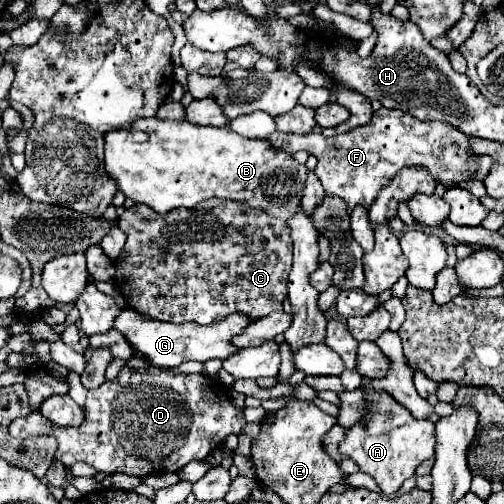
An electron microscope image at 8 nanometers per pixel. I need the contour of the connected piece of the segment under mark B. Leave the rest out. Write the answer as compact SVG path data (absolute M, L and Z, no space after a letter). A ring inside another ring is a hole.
M137 119L129 129L107 131L105 139L105 167L111 179L119 185L119 189L133 199L135 203L151 207L159 215L167 215L177 207L193 209L197 203L221 197L231 201L247 203L251 209L265 211L277 219L291 219L299 211L299 203L303 199L303 189L307 183L309 169L293 159L293 153L273 147L269 141L243 139L229 127L201 127L191 125L187 121L167 121L167 119Z

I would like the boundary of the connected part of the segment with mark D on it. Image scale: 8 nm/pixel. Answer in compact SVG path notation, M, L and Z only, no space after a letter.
M131 357L129 359L129 367L123 367L119 377L115 379L115 383L119 387L107 387L107 381L95 389L87 393L87 403L85 403L85 423L83 427L77 429L72 427L59 427L47 419L43 419L43 415L39 415L39 411L27 415L27 417L19 417L9 425L9 433L17 439L29 439L29 437L37 437L37 435L51 435L57 439L57 453L55 459L61 461L65 467L81 461L91 465L93 469L97 469L99 473L105 475L113 475L113 473L125 473L125 475L151 475L151 473L161 473L161 471L179 471L181 467L185 467L191 461L201 461L207 459L215 449L219 449L225 441L225 437L229 435L239 435L243 431L245 425L245 415L243 409L237 409L231 399L227 389L217 383L211 377L205 375L171 375L167 371L159 373L159 375L149 375L143 373L145 363L141 359Z

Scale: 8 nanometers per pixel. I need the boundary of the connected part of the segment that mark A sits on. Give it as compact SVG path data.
M365 389L367 413L345 433L339 451L353 459L359 469L375 479L383 495L393 495L405 479L415 475L417 465L435 455L435 425L431 421L411 419L409 411L399 405L389 393Z

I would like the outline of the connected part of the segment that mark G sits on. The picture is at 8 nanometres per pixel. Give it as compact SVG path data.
M123 309L119 319L115 321L115 329L119 329L125 339L129 341L131 349L137 357L147 359L153 367L177 367L185 361L207 361L207 359L227 359L227 355L233 355L237 347L231 347L231 337L239 335L249 323L255 319L243 319L243 315L229 315L227 319L221 319L211 325L197 325L197 323L165 323L165 321L153 321L145 319L133 309Z

